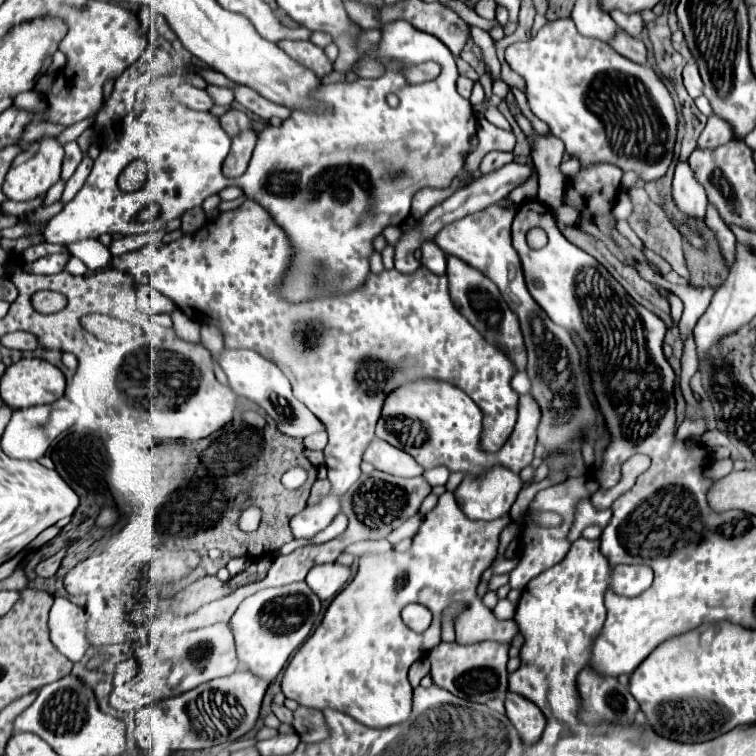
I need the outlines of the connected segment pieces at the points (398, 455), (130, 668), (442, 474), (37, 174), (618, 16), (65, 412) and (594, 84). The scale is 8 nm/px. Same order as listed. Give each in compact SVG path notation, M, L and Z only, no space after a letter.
M372 440L370 446L364 452L364 460L370 462L376 470L388 472L392 476L402 476L402 478L414 478L422 476L424 468L404 450L392 448L390 444L384 444L384 440Z
M130 658L126 662L120 662L114 670L114 678L112 678L112 684L118 686L118 684L124 684L128 680L132 680L132 676L136 676L136 660Z
M438 466L438 468L432 468L432 470L426 470L424 472L424 478L428 480L428 484L432 486L438 486L438 484L446 484L450 476L450 470L446 466Z
M44 136L36 142L32 142L32 146L22 150L14 158L14 162L6 174L6 180L4 180L4 194L16 202L30 200L30 198L36 198L38 194L44 194L54 182L58 182L62 158L64 158L64 146L56 140L56 136Z
M614 10L614 12L610 12L610 16L618 24L620 30L624 30L626 34L630 34L634 38L640 36L640 32L644 28L644 22L642 22L642 16L640 14L624 14L620 10Z
M60 398L52 404L42 404L42 406L34 406L34 408L20 408L14 410L4 434L2 434L2 450L10 456L10 458L18 458L18 460L38 460L46 454L48 446L52 444L52 440L62 434L64 430L68 430L72 424L76 422L76 406L66 400Z
M570 18L546 22L532 40L508 46L506 62L526 80L532 112L550 126L552 134L564 142L566 152L578 158L582 166L608 162L622 172L636 172L644 182L660 180L668 172L674 158L678 112L670 90L650 66L634 64L608 44L580 36Z

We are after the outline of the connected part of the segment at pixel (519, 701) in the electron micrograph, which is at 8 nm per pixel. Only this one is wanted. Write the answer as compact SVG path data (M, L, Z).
M508 692L506 694L506 714L526 744L534 744L542 736L546 718L542 710L528 698Z

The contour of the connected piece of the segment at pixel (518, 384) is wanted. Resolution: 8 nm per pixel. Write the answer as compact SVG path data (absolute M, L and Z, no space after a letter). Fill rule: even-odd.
M516 372L516 374L514 374L514 378L512 378L512 388L514 388L518 394L528 392L530 384L528 384L528 376L526 376L526 372Z

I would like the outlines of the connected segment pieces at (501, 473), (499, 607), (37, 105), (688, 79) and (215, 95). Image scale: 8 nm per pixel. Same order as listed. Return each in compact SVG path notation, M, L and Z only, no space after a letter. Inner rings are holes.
M492 466L480 476L464 476L464 480L454 490L456 502L462 508L462 512L472 520L496 520L510 512L510 506L514 504L518 492L522 490L522 480L518 474L504 466Z
M508 598L498 600L498 604L494 608L494 616L498 620L510 620L510 618L514 618L514 604Z
M33 90L22 92L14 98L14 106L20 110L28 110L28 112L42 112L48 104L44 100L42 94L38 94Z
M690 60L690 62L684 66L682 76L684 76L684 86L686 86L688 94L690 94L692 98L700 96L704 86L702 86L702 78L700 78L700 74L698 74L698 66L696 66L694 60Z
M206 86L206 92L210 94L210 98L214 100L214 104L218 106L230 106L234 96L232 96L232 90L228 88L218 88L218 86Z

